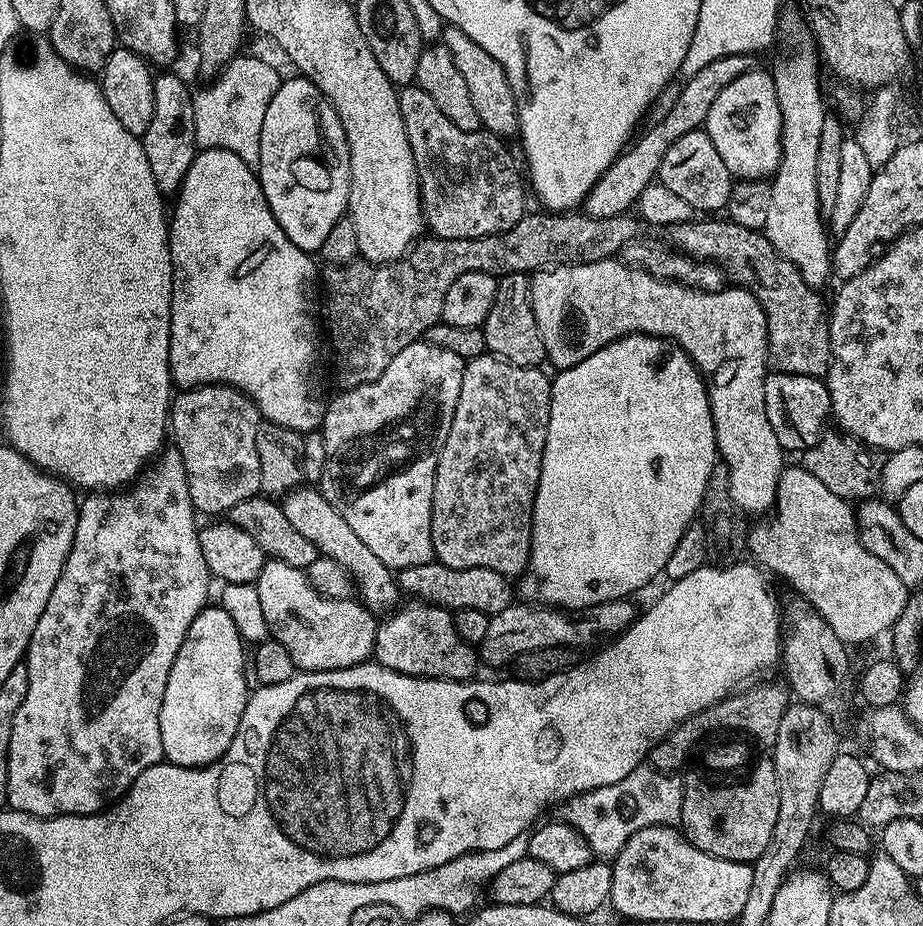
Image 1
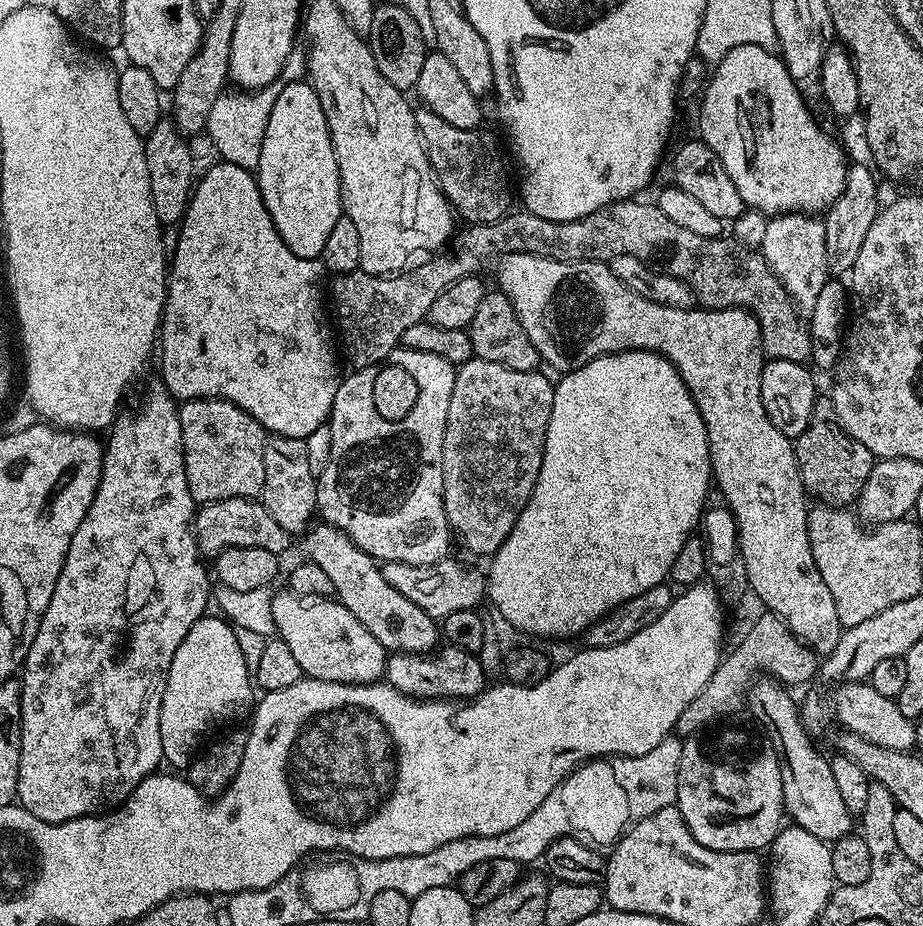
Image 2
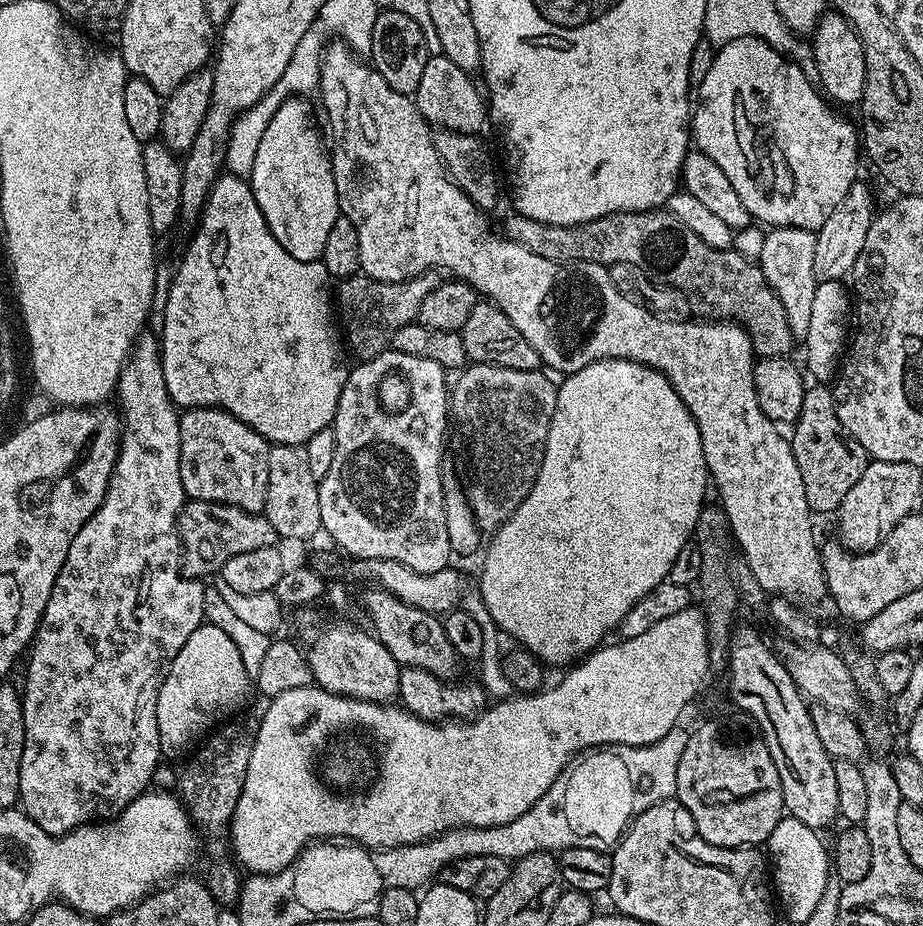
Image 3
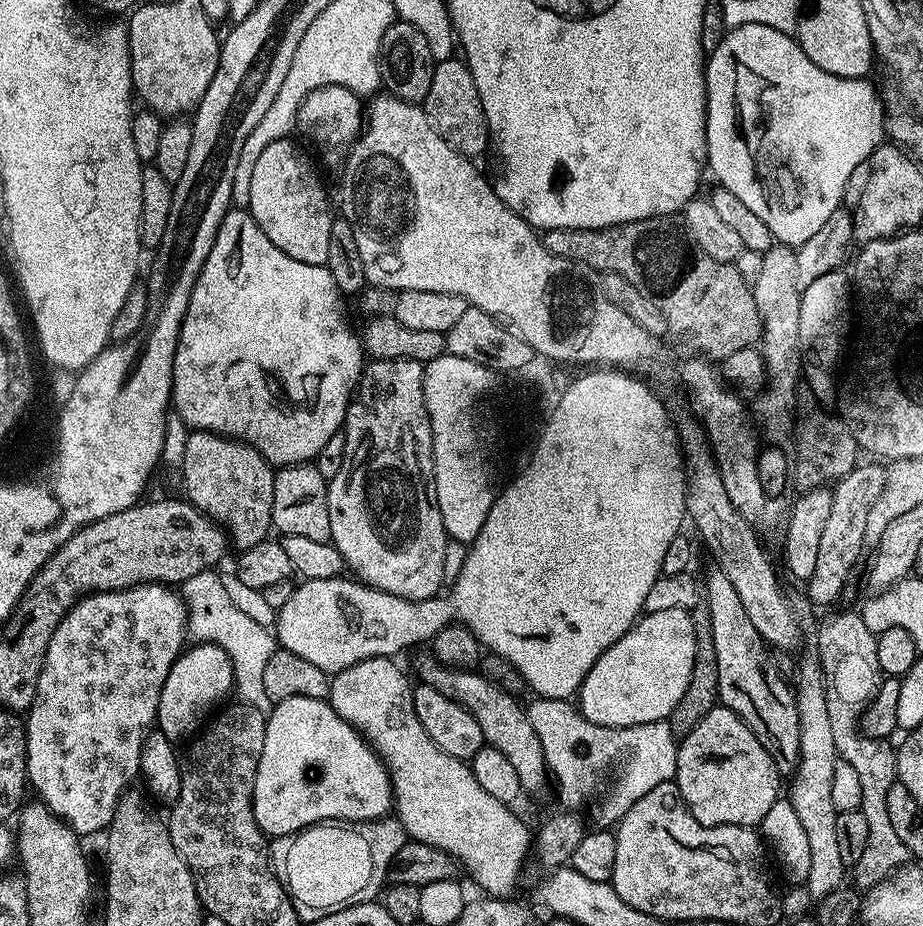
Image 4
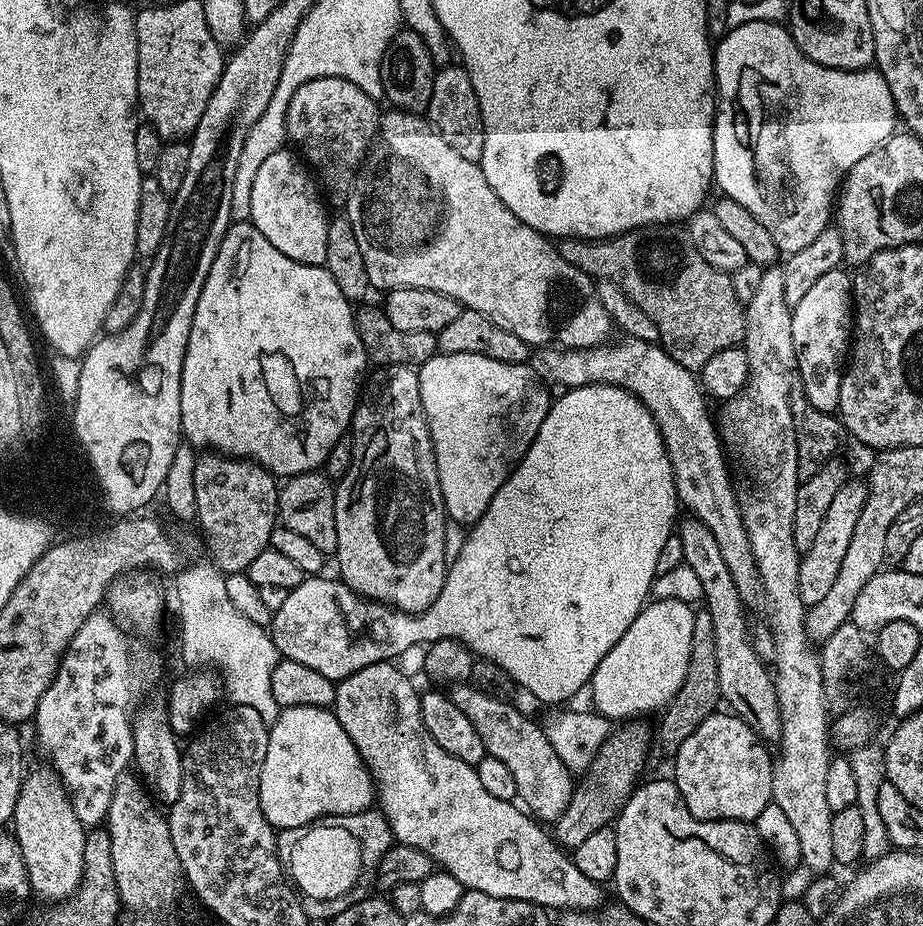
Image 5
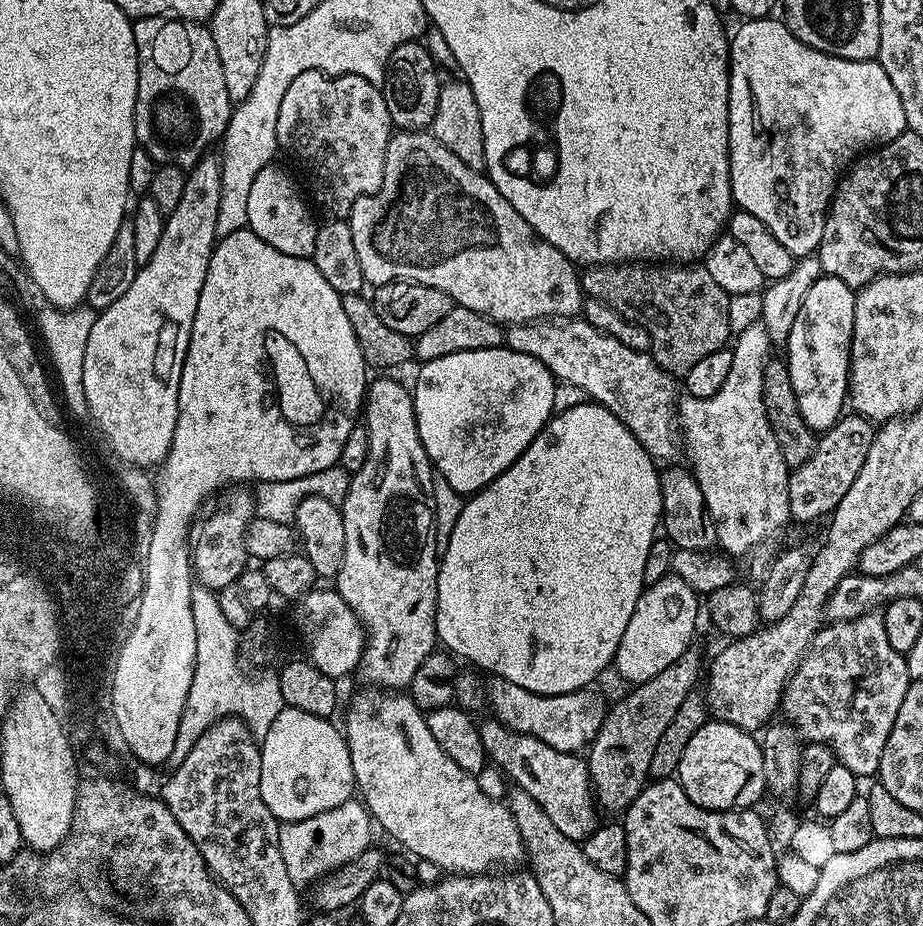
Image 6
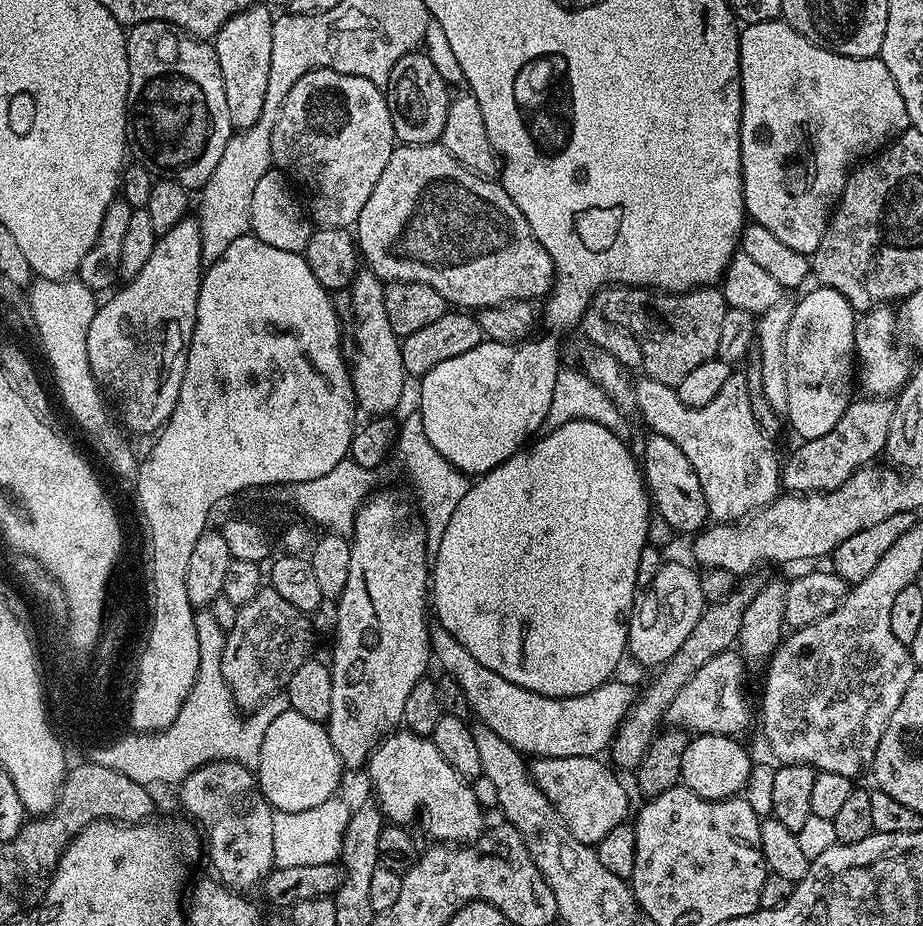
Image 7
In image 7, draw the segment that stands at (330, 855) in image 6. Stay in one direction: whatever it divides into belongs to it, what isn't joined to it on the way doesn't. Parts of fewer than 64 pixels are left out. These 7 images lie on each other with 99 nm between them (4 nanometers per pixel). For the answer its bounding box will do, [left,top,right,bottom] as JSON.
[272,795,353,867]

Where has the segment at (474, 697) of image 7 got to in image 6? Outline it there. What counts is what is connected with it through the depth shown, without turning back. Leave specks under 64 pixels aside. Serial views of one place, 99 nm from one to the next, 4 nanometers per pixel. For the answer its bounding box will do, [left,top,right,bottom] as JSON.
[486,676,606,753]

